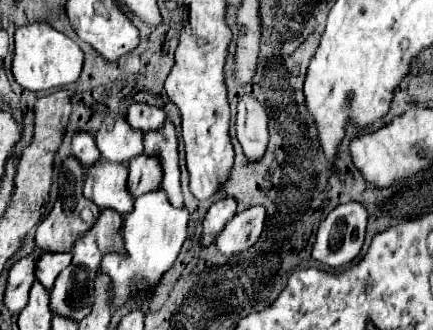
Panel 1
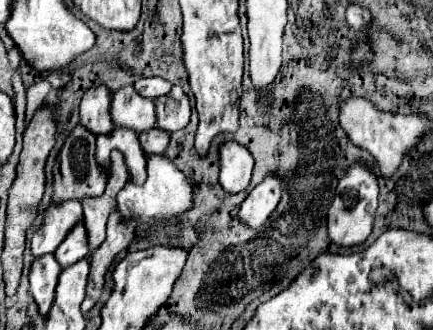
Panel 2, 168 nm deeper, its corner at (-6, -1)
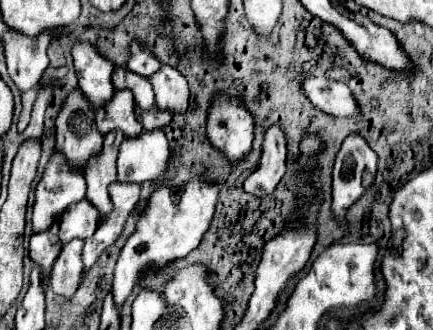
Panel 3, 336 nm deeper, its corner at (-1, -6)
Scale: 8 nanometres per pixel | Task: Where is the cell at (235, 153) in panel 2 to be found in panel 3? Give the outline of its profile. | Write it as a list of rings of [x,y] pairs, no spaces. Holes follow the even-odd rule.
[[[232,96],[214,98],[208,112],[208,140],[232,164],[244,160],[252,148],[254,120]]]

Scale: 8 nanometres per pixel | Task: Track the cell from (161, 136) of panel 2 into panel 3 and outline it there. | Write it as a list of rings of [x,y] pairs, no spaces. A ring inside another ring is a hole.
[[[152,108],[148,112],[140,112],[138,120],[142,120],[144,130],[154,130],[154,128],[166,128],[172,122],[170,112],[160,112],[158,108]]]

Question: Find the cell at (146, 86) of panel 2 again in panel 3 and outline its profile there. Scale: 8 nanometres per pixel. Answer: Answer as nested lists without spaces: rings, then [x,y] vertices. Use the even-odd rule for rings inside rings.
[[[134,42],[128,68],[130,68],[130,72],[138,72],[138,76],[150,78],[150,76],[154,76],[154,72],[158,72],[158,68],[162,68],[162,64],[150,52],[146,52],[142,44]]]

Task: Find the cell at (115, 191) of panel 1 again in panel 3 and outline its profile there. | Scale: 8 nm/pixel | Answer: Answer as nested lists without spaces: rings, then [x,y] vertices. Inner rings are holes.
[[[124,90],[114,92],[114,98],[96,112],[96,126],[98,132],[102,132],[102,136],[106,136],[106,132],[120,130],[126,138],[130,138],[142,134],[144,130],[142,124],[136,120],[132,94]]]

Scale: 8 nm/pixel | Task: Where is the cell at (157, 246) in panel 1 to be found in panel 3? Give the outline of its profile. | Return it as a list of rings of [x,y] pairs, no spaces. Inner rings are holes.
[[[162,130],[142,132],[138,138],[126,138],[120,146],[120,156],[118,156],[118,180],[130,180],[132,184],[140,186],[144,182],[162,180],[168,170],[168,158],[170,158],[170,148]]]

